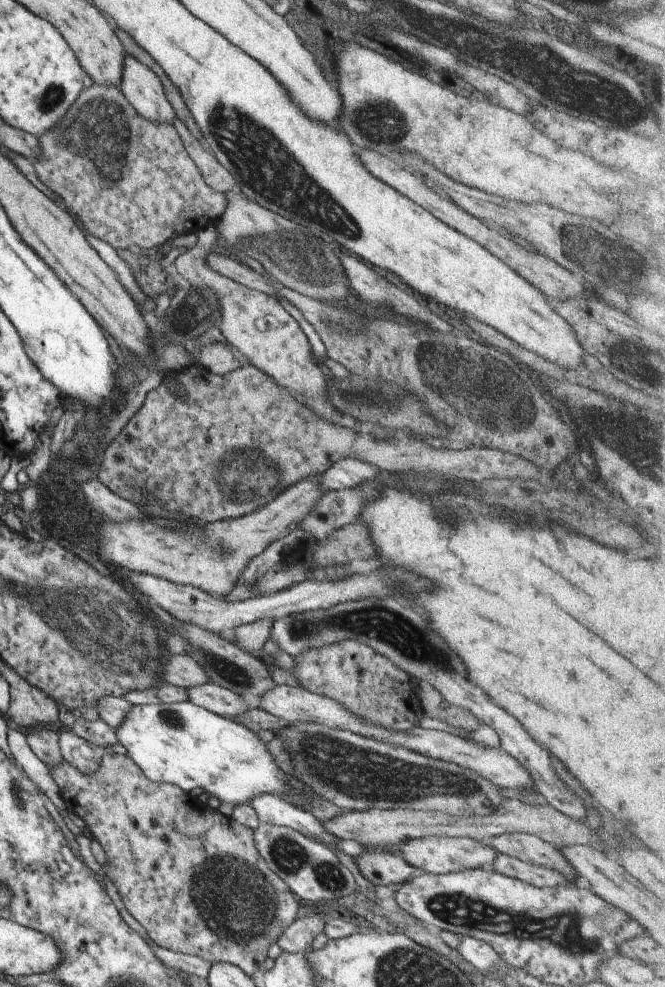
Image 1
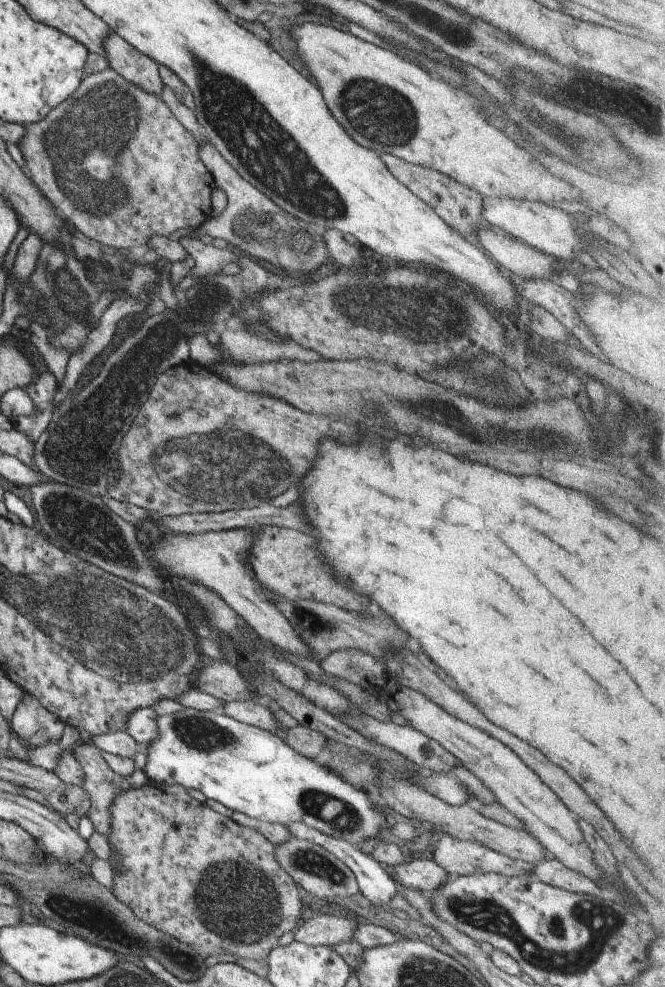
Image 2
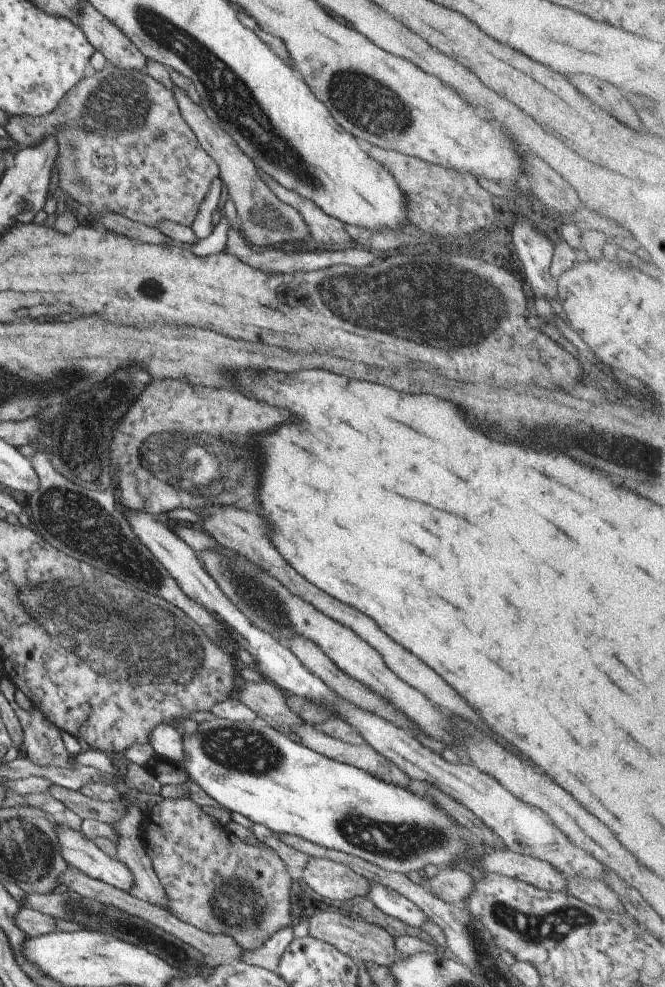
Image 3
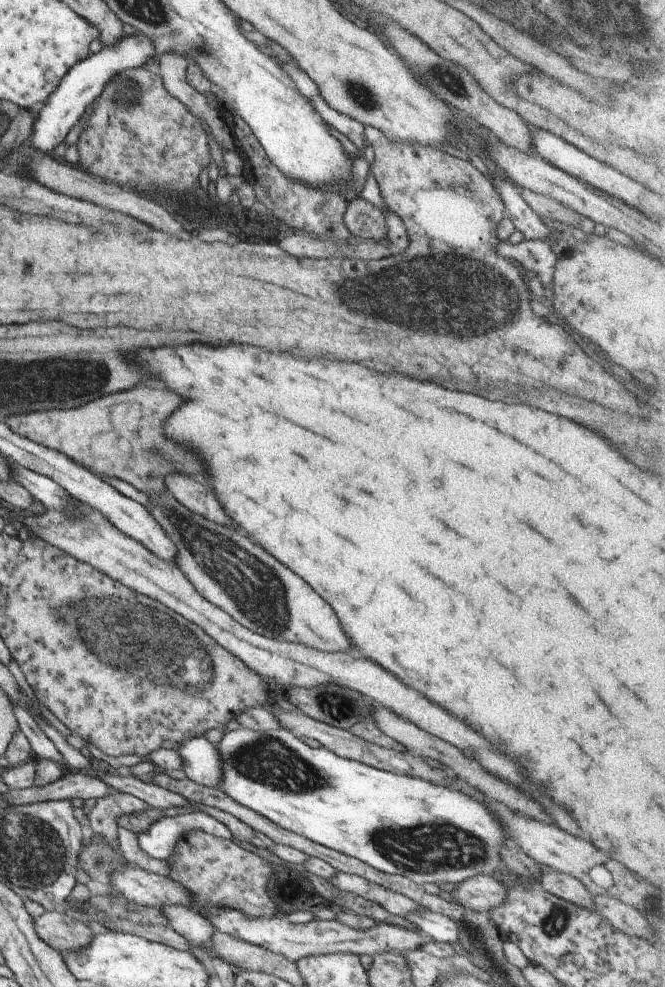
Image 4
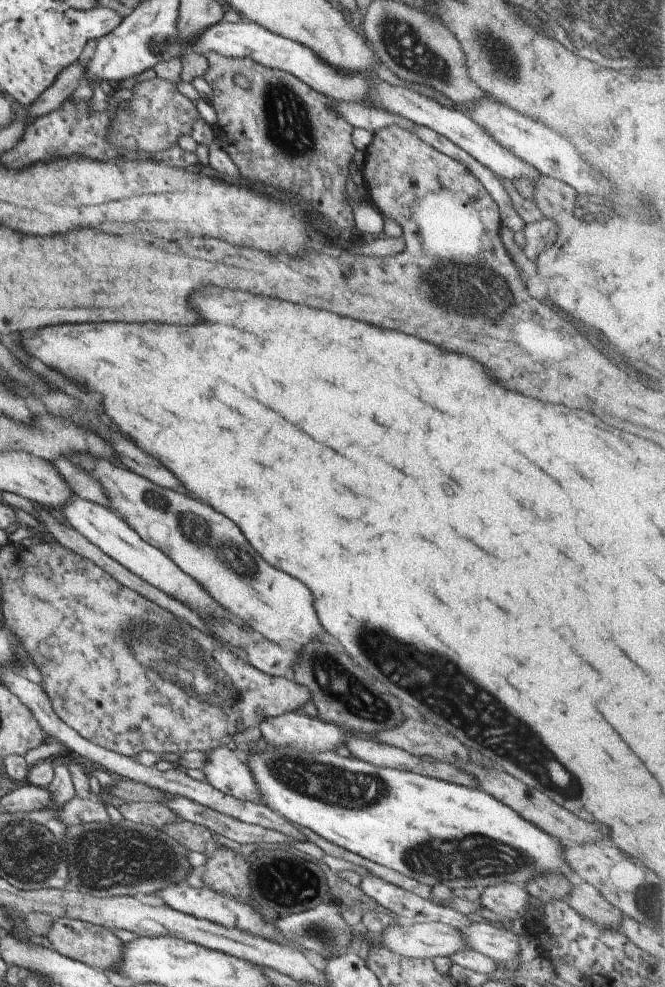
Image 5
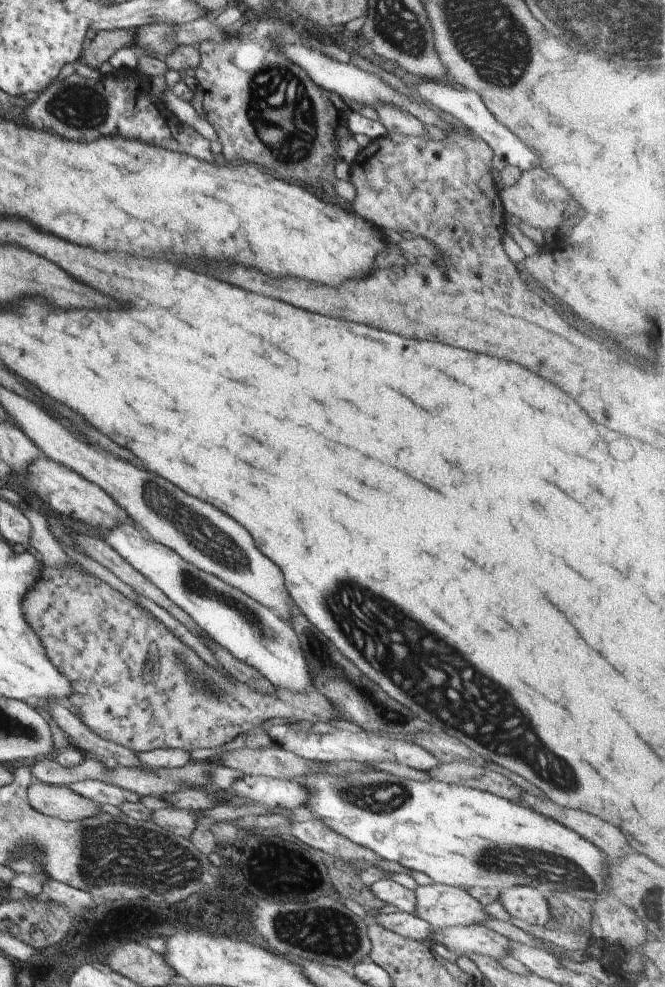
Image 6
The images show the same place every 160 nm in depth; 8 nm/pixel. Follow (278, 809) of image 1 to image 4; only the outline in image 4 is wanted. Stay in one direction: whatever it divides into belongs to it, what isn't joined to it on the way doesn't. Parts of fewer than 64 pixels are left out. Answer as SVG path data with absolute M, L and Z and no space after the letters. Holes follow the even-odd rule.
M421 910L419 913L408 914L404 918L433 941L455 944L460 940L457 924L445 915Z

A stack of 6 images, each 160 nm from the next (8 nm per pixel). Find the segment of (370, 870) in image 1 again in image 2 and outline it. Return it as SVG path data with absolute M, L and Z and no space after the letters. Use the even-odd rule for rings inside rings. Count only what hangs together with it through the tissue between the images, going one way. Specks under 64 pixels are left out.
M407 857L403 864L390 867L392 872L389 876L396 886L405 885L418 891L427 890L433 893L450 877L444 868L433 860Z

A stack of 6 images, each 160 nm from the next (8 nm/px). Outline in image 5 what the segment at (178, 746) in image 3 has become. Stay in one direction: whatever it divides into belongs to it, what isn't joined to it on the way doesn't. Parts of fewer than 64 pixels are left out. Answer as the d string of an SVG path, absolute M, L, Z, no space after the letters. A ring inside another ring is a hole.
M223 746L207 751L206 755L206 765L201 770L207 783L237 800L262 802L250 768L236 751Z

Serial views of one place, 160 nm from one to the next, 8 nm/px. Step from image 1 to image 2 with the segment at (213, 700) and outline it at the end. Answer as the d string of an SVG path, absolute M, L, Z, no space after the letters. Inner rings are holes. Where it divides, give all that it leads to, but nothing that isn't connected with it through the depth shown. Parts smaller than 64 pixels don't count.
M256 700L222 702L221 712L239 722L273 732L279 723L265 703Z

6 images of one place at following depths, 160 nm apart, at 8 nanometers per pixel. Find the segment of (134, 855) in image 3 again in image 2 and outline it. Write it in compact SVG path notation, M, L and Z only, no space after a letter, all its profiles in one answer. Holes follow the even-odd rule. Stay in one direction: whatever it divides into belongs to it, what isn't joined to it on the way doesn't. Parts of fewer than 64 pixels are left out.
M79 742L73 752L84 776L81 788L90 800L90 810L85 816L91 822L95 835L107 837L110 834L109 808L117 790L112 783L117 775L107 767L99 750L92 744Z

